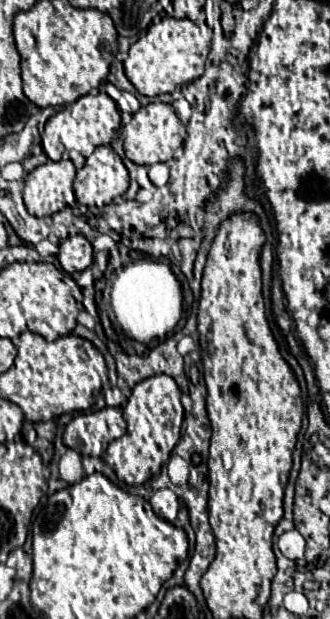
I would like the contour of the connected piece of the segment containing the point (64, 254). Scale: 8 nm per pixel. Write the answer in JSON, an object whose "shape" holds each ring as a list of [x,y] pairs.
{"shape":[[[83,235],[70,236],[59,245],[57,259],[67,273],[81,273],[93,263],[93,247]]]}

